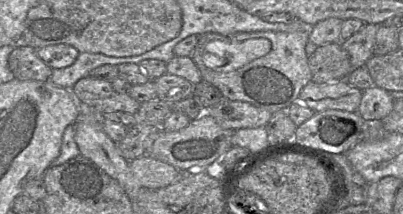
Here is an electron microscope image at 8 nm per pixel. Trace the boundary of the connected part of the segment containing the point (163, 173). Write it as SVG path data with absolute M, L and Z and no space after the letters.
M146 153L129 162L139 185L148 189L160 189L177 181L182 172L174 166Z

